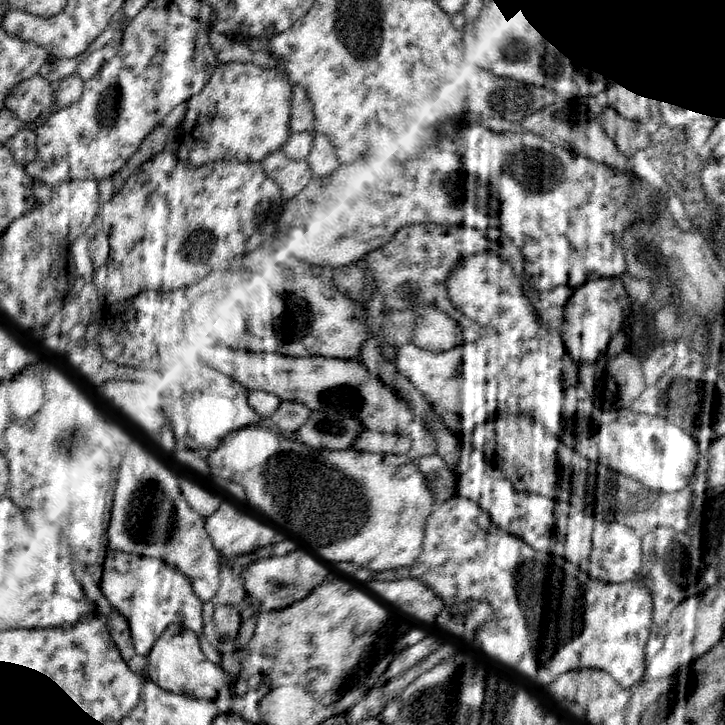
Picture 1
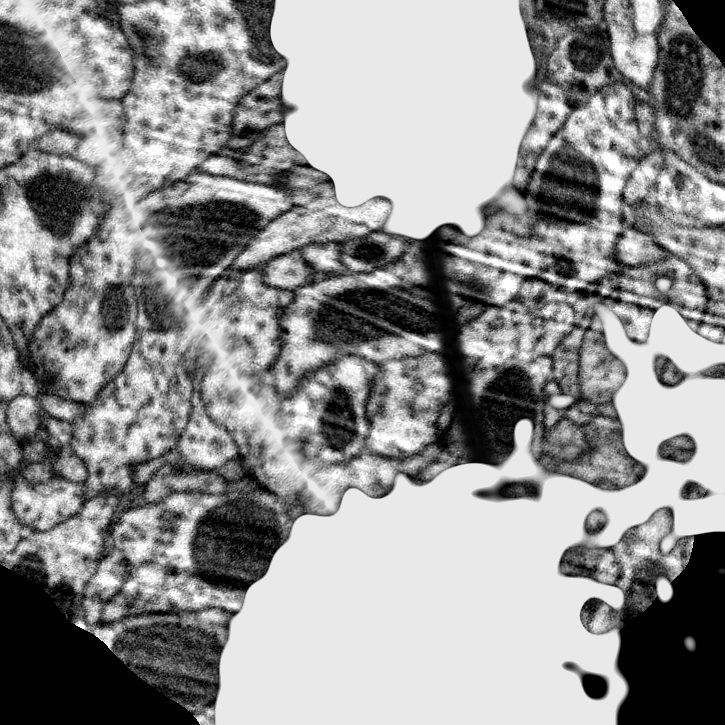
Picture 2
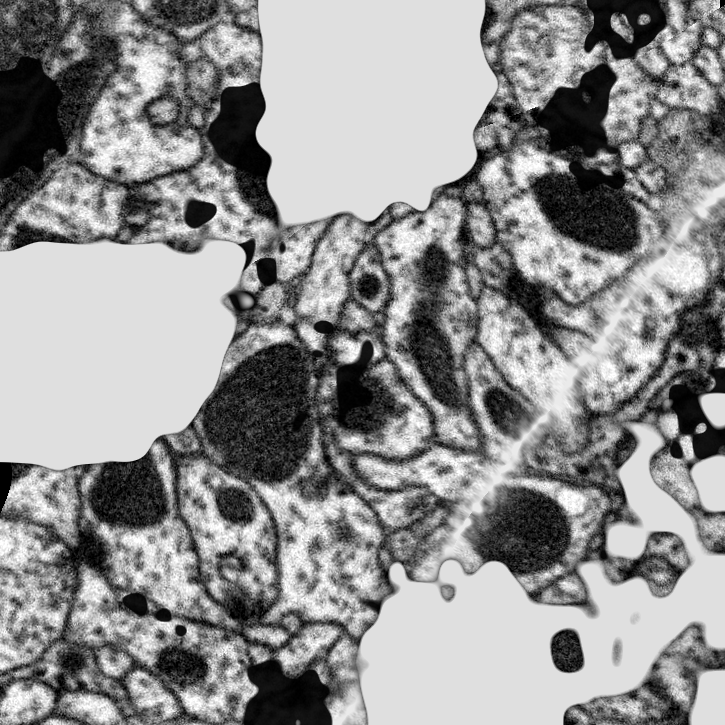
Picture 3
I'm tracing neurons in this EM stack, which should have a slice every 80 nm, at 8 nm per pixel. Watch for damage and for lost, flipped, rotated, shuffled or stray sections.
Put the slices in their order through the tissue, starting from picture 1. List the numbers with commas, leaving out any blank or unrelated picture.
1, 2, 3

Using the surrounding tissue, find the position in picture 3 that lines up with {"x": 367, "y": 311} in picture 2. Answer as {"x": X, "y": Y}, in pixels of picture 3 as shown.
{"x": 426, "y": 325}

